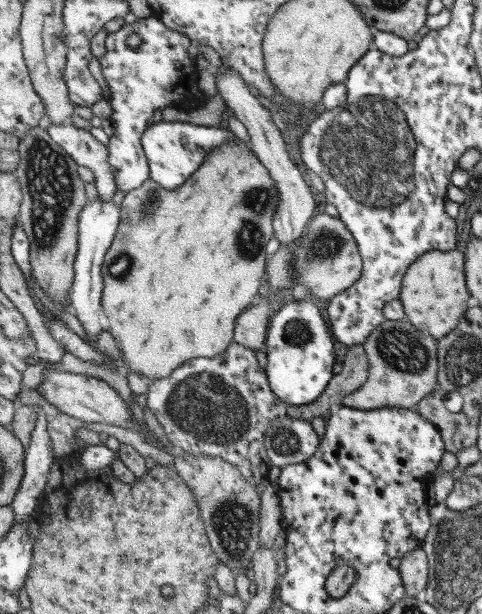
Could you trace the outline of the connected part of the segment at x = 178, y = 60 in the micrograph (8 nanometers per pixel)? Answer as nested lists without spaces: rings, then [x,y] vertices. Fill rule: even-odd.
[[[150,16],[147,19],[140,19],[129,26],[123,25],[117,32],[109,36],[108,42],[105,44],[106,53],[100,59],[102,75],[108,83],[110,89],[110,104],[114,108],[111,123],[115,127],[115,134],[110,137],[108,149],[110,150],[110,164],[116,174],[116,184],[118,190],[127,194],[128,192],[138,189],[145,185],[151,179],[151,171],[145,148],[142,144],[143,136],[149,129],[148,123],[154,117],[154,113],[158,109],[166,109],[172,105],[182,103],[188,97],[188,83],[186,79],[194,79],[196,77],[196,63],[188,53],[190,47],[190,37],[180,31],[174,31],[167,27],[160,19]],[[136,34],[142,37],[142,45],[138,47],[130,47],[128,43],[129,35]]]

